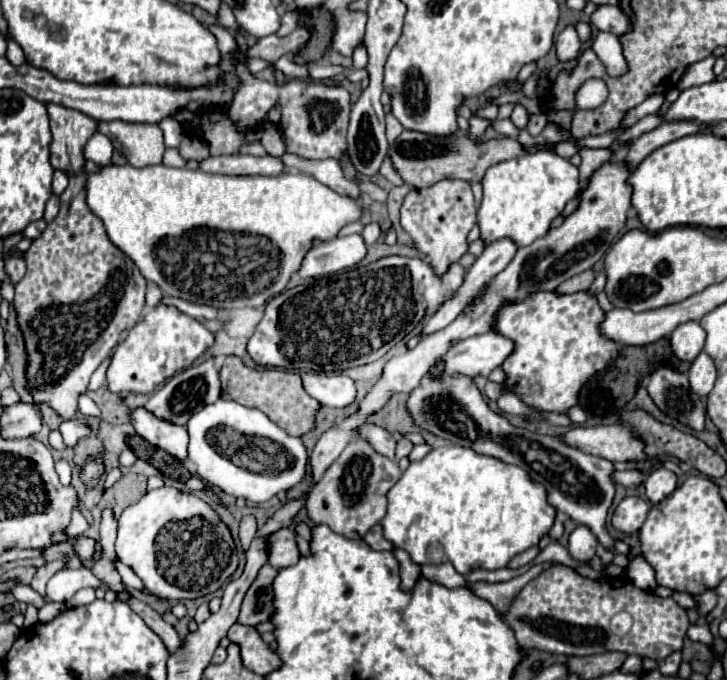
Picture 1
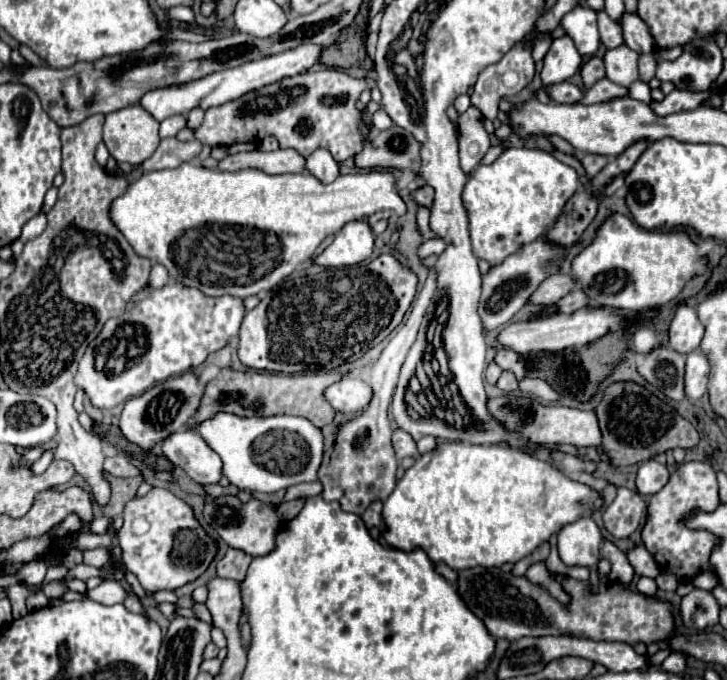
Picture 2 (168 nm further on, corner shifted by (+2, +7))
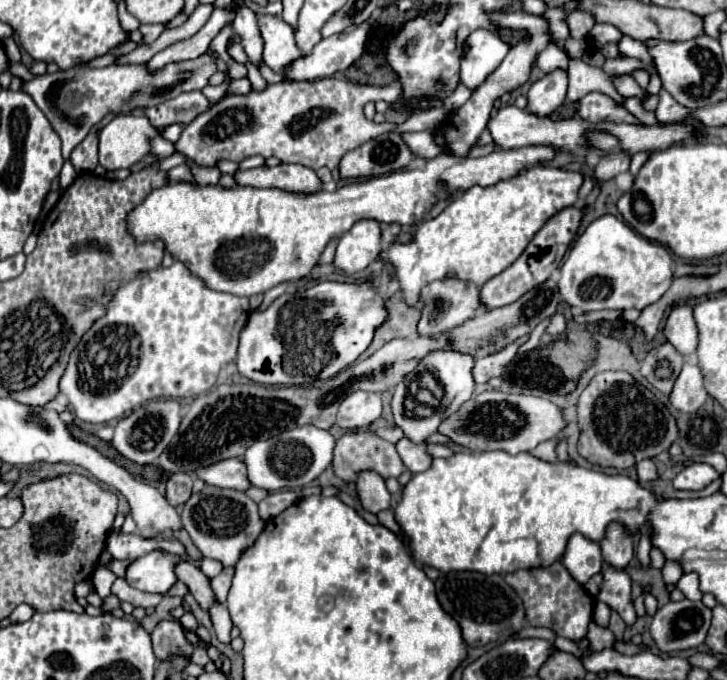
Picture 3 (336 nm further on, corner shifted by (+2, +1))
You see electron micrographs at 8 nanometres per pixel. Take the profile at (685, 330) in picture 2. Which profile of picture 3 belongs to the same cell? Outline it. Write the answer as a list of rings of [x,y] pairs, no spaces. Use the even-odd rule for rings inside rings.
[[[675,305],[665,323],[665,337],[667,341],[681,353],[691,355],[697,349],[699,333],[693,319],[691,305]]]

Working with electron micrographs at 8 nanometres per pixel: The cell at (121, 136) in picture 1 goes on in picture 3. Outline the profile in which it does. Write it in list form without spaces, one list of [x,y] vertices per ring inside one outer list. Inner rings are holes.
[[[117,115],[101,131],[99,163],[107,169],[131,169],[151,153],[151,141],[159,131],[147,117]]]

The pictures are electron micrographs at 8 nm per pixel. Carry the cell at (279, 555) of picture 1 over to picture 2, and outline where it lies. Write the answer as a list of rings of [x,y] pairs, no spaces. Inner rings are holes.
[[[221,495],[217,499],[207,499],[203,507],[203,525],[217,531],[217,535],[233,549],[241,549],[249,555],[267,555],[273,551],[277,527],[281,525],[275,509],[261,503],[259,499],[249,499],[241,503],[237,495]]]

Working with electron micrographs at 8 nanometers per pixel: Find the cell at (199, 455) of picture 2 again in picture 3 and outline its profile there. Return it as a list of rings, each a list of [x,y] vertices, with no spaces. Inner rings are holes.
[[[241,459],[217,461],[213,465],[207,465],[205,469],[193,471],[193,475],[197,479],[201,479],[203,483],[213,485],[213,487],[221,487],[221,489],[245,491],[247,487],[251,487],[247,481],[247,475],[245,475],[245,465],[241,463]]]

